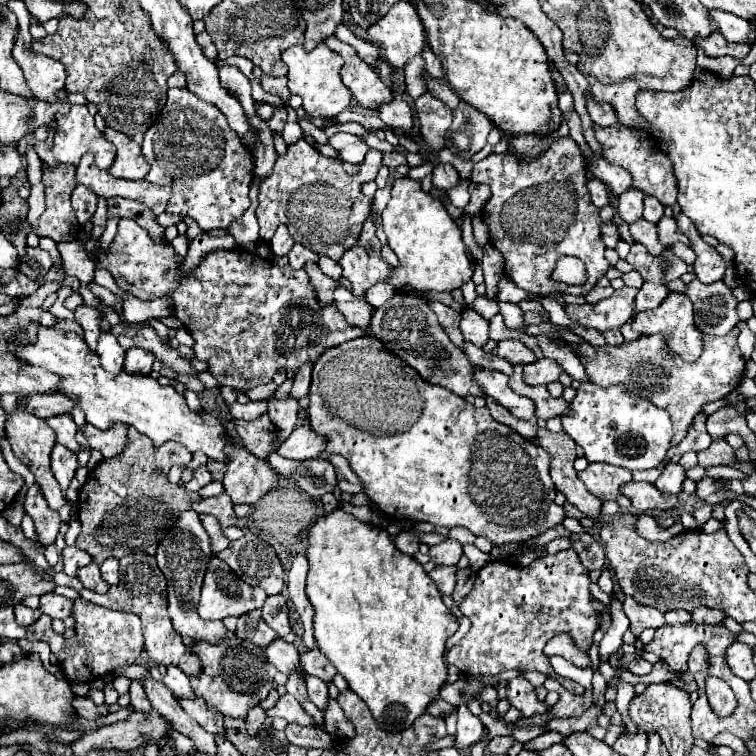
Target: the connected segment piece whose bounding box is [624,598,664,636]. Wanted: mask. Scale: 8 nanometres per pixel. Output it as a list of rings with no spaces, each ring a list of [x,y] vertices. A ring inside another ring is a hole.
[[[632,598],[624,600],[624,612],[630,618],[630,630],[634,632],[634,636],[640,636],[640,632],[646,628],[664,626],[664,614],[662,612],[658,612],[656,608],[642,606],[642,604],[634,602]]]

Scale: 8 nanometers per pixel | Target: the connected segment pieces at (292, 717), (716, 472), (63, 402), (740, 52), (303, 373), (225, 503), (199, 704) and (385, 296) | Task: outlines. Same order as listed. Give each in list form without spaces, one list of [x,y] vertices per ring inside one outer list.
[[[284,694],[278,698],[278,702],[266,710],[268,718],[284,718],[286,722],[296,722],[302,726],[312,726],[312,718],[304,712],[304,708],[300,706],[300,702],[296,702],[296,698],[292,698],[292,694]]]
[[[722,465],[710,466],[705,470],[706,470],[706,475],[714,479],[736,478],[738,480],[742,480],[742,478],[746,477],[746,475],[742,471]]]
[[[34,394],[34,396],[24,396],[24,400],[26,400],[26,410],[36,414],[38,418],[72,414],[74,410],[70,398],[64,398],[64,394]]]
[[[712,34],[704,40],[696,40],[696,46],[704,48],[706,56],[732,56],[732,58],[738,58],[738,60],[742,60],[750,52],[748,44],[728,42],[722,34]]]
[[[306,362],[300,366],[296,378],[294,378],[294,386],[292,386],[292,394],[296,398],[302,398],[308,394],[310,388],[310,378],[312,378],[312,362]]]
[[[220,494],[220,496],[214,496],[214,498],[206,498],[206,500],[200,500],[200,502],[194,502],[192,504],[192,510],[196,510],[198,514],[212,514],[220,520],[220,526],[222,528],[228,528],[228,526],[234,526],[236,524],[236,514],[232,510],[232,500],[228,498],[228,494]]]
[[[194,696],[194,698],[176,698],[178,704],[184,708],[184,712],[188,716],[192,716],[206,732],[210,734],[220,734],[224,736],[224,728],[222,728],[222,714],[216,714],[216,710],[212,710],[212,706],[208,706],[204,702],[204,698]]]
[[[379,282],[369,288],[364,295],[364,299],[374,308],[378,308],[388,301],[395,294],[395,289],[392,285],[386,282]]]

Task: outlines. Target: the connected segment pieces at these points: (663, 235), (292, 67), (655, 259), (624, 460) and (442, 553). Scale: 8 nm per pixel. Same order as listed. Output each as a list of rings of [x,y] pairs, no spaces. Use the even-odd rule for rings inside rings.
[[[664,216],[664,218],[658,222],[658,236],[660,236],[660,240],[666,242],[668,246],[674,244],[674,242],[682,242],[682,244],[690,246],[688,236],[684,236],[684,234],[680,232],[680,228],[678,228],[676,222],[674,222],[674,218],[666,218],[666,216]]]
[[[320,42],[312,52],[306,52],[302,46],[292,46],[282,54],[282,60],[288,66],[288,88],[292,94],[302,96],[304,110],[312,118],[330,118],[344,112],[350,106],[352,94],[340,80],[342,56],[332,52],[324,42]]]
[[[634,244],[630,254],[626,256],[626,260],[644,278],[644,286],[640,288],[640,292],[636,296],[634,314],[660,306],[668,294],[666,282],[676,280],[688,272],[686,262],[680,260],[678,256],[674,256],[670,248],[666,248],[662,256],[652,256],[648,250],[644,250],[644,246]]]
[[[582,382],[570,408],[572,414],[562,416],[562,426],[564,432],[584,448],[588,462],[608,462],[628,470],[650,470],[664,460],[670,448],[672,424],[668,412],[630,394],[622,386],[604,390],[592,382]]]
[[[446,538],[444,542],[430,546],[428,556],[436,566],[454,566],[462,556],[462,546],[456,540]]]

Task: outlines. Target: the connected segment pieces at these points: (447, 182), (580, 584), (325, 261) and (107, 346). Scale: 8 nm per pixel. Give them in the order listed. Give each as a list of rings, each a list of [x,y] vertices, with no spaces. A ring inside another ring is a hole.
[[[452,164],[434,166],[434,170],[432,170],[432,186],[434,188],[448,192],[454,186],[458,186],[458,182],[460,182],[460,176]]]
[[[574,548],[562,550],[554,556],[544,554],[528,566],[512,566],[504,562],[486,564],[472,586],[472,592],[460,602],[464,616],[472,620],[470,632],[448,650],[446,660],[462,674],[498,674],[504,670],[538,670],[556,678],[568,692],[584,694],[584,688],[568,678],[558,676],[548,656],[542,652],[546,642],[562,632],[568,632],[582,648],[590,648],[592,634],[598,630],[600,618],[590,602],[590,576],[580,564]],[[466,670],[494,670],[494,672],[466,672]]]
[[[320,256],[318,266],[320,266],[320,270],[322,270],[326,276],[330,276],[334,282],[340,280],[340,276],[342,276],[342,268],[340,268],[340,264],[334,262],[332,258],[328,258],[328,256]]]
[[[106,332],[100,334],[96,354],[98,354],[100,360],[102,360],[104,370],[108,370],[110,374],[120,374],[120,372],[124,370],[126,350],[118,344],[118,340],[116,340],[114,334],[106,334]]]

